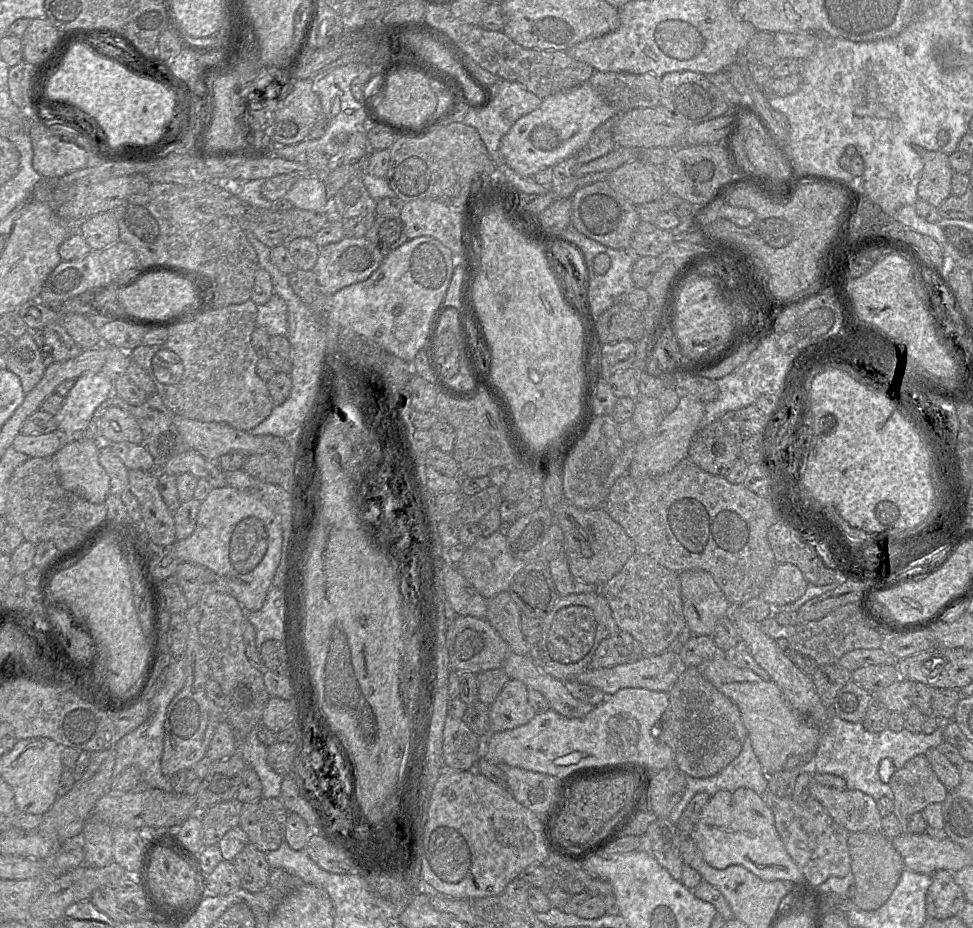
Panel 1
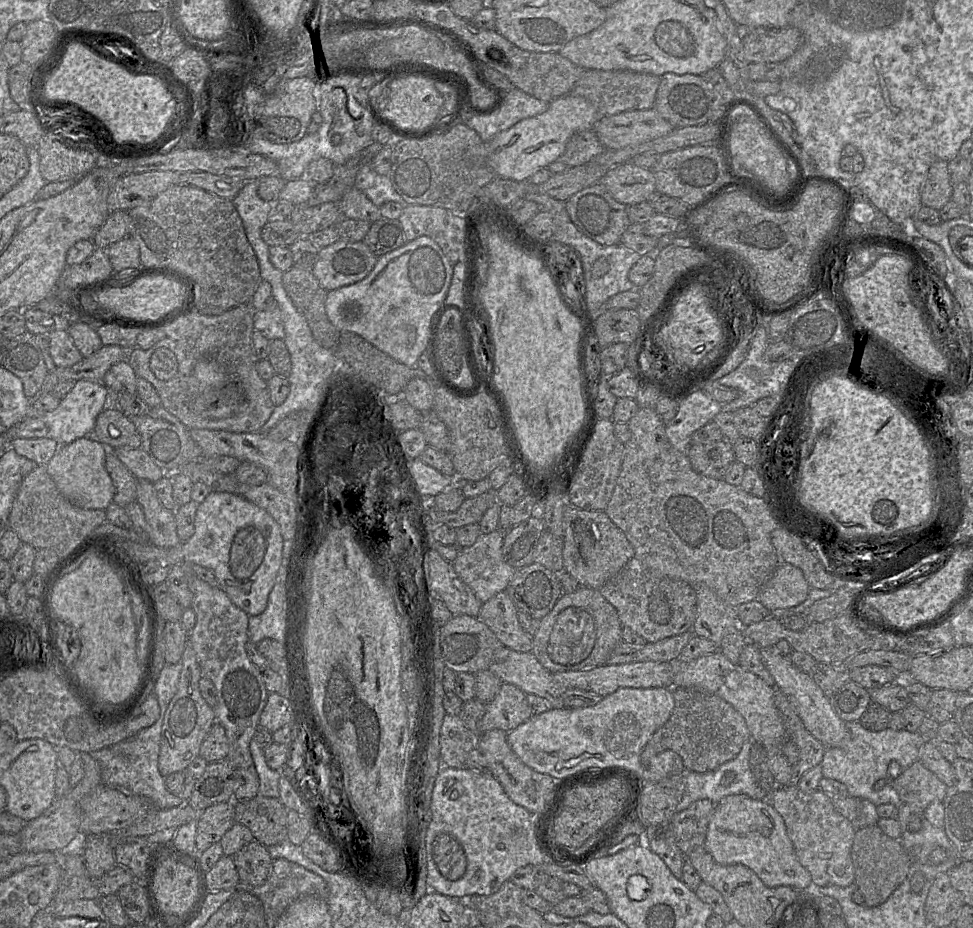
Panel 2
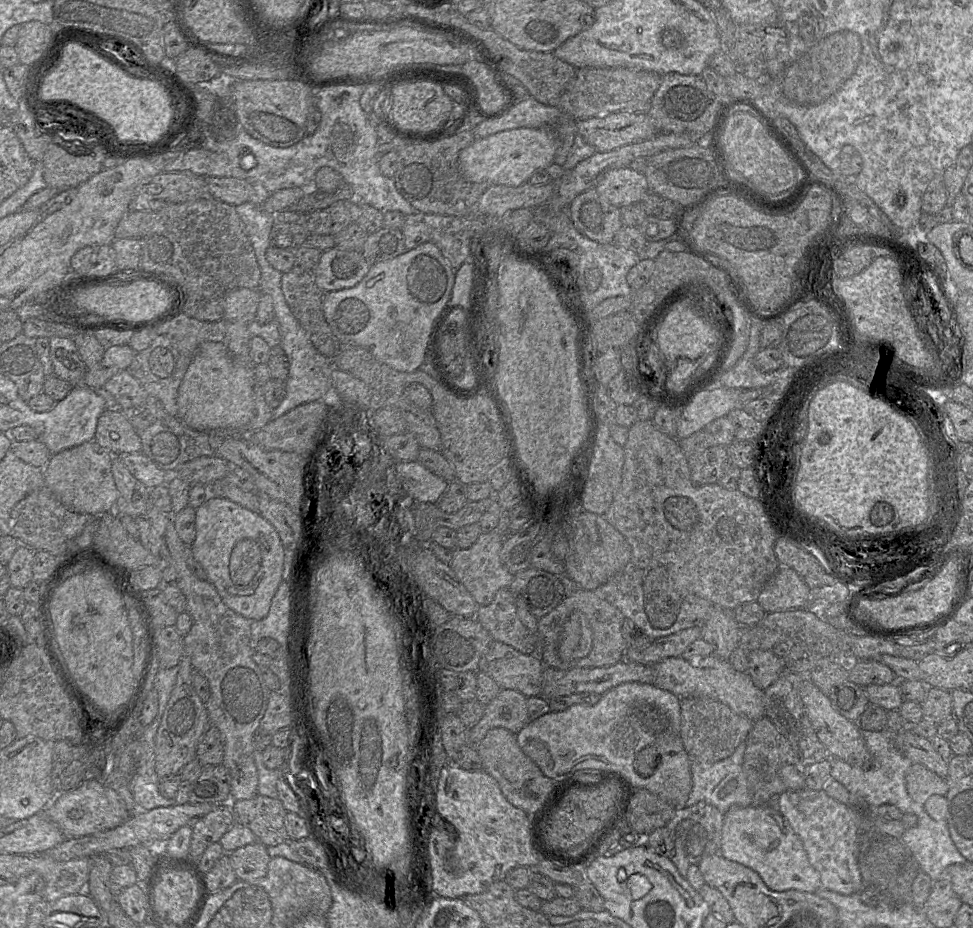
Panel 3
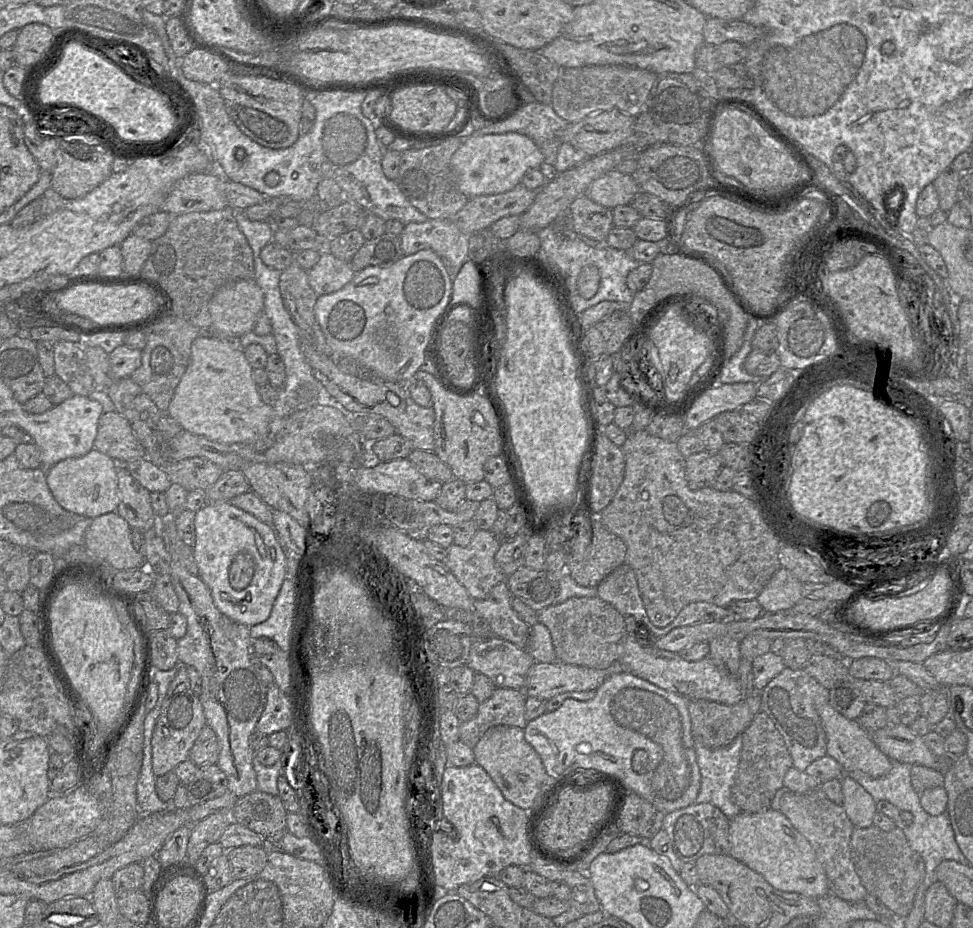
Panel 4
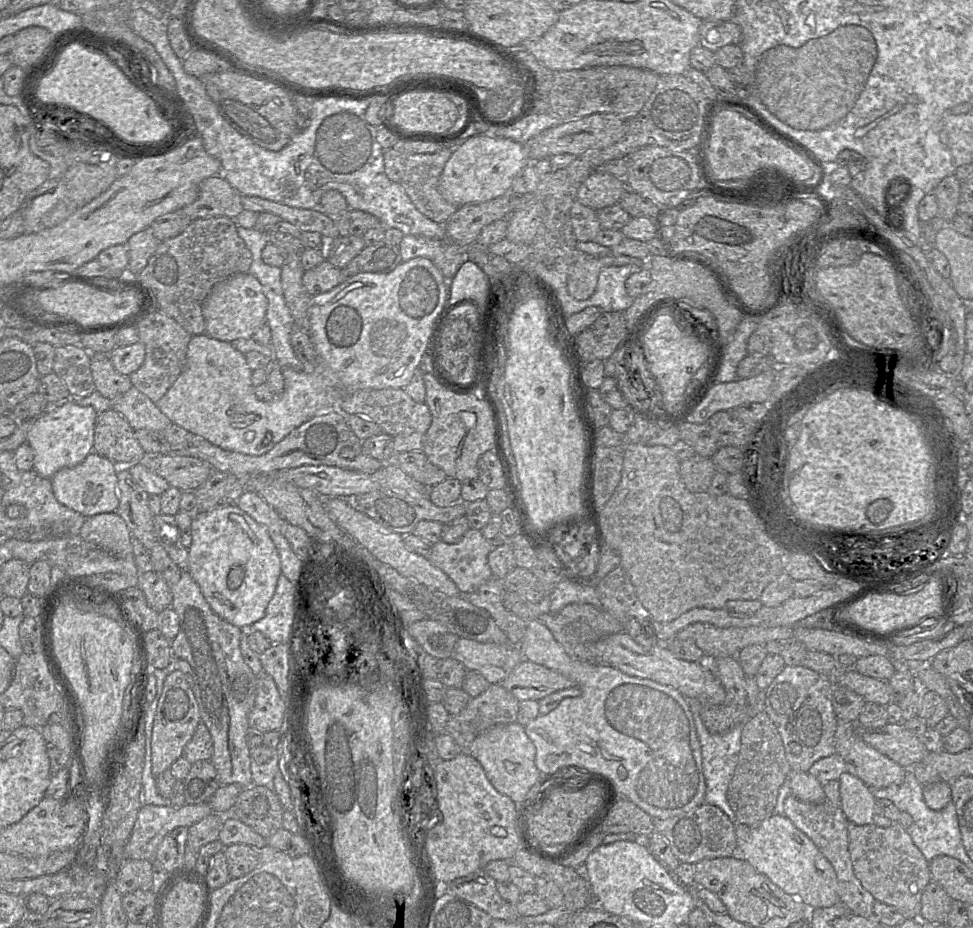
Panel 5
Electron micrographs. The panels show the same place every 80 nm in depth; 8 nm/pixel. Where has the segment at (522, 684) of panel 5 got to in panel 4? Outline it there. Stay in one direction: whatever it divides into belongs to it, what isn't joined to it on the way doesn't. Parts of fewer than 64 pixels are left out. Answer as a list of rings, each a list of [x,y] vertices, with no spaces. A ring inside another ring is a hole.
[[[562,662],[537,663],[529,670],[523,689],[527,697],[548,701],[564,692],[597,690],[611,675],[628,671],[616,662],[605,669],[595,669]]]

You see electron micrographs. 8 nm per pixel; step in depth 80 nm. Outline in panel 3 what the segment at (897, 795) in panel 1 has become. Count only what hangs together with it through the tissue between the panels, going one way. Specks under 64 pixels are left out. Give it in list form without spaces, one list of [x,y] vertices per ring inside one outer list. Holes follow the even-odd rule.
[[[913,763],[905,777],[906,789],[913,801],[924,805],[932,795],[946,796],[947,780],[929,770],[923,764]]]

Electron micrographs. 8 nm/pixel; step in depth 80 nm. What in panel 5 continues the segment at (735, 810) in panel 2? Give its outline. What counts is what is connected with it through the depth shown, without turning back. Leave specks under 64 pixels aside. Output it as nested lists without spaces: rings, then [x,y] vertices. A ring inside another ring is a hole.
[[[773,814],[759,825],[735,825],[737,854],[784,892],[798,898],[808,909],[826,908],[840,902],[837,875],[813,841],[785,815]]]

